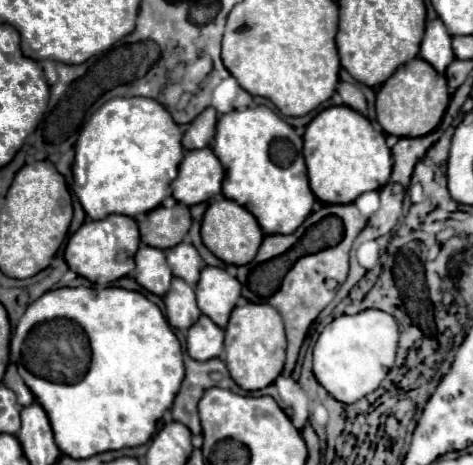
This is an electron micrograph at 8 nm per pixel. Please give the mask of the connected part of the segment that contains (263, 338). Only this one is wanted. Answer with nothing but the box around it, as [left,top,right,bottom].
[225,302,285,390]

